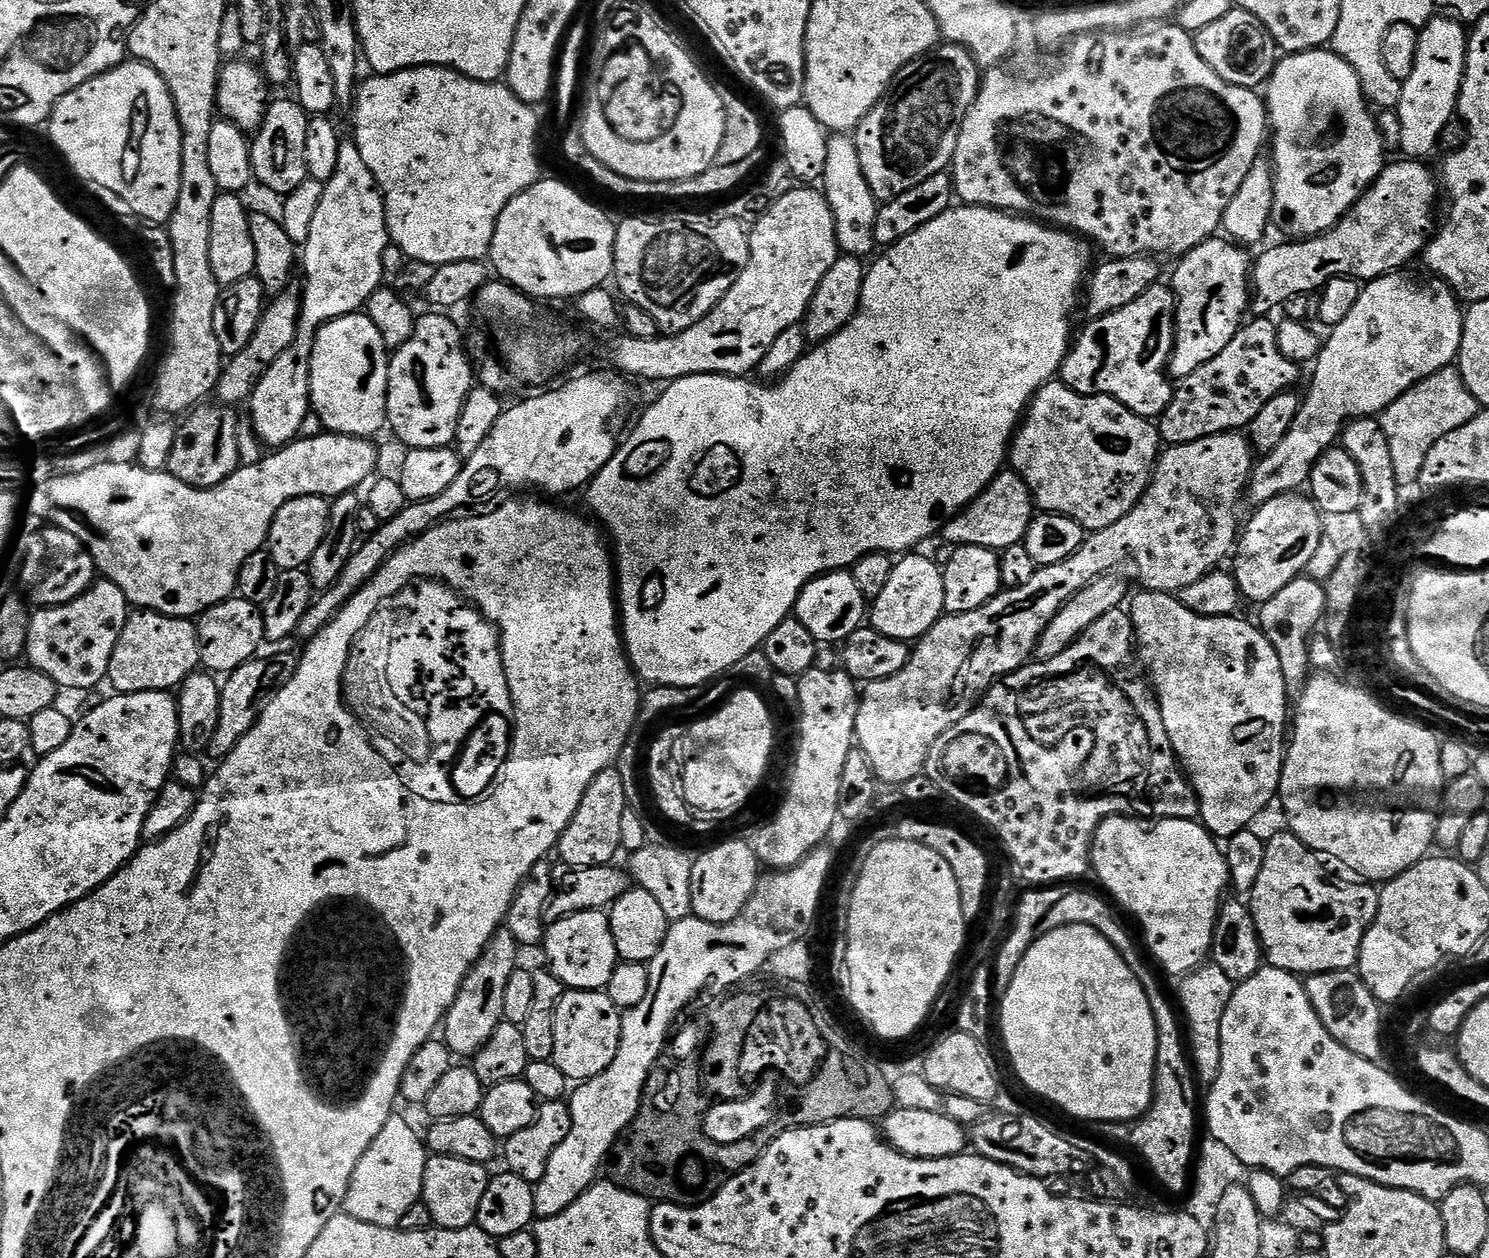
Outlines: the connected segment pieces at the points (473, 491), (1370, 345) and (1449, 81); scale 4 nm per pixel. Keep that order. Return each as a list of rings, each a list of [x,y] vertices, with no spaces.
[[[612,372],[576,376],[561,388],[549,387],[544,390],[549,392],[541,396],[520,400],[513,408],[512,405],[505,407],[494,424],[494,430],[486,436],[486,442],[482,442],[482,446],[464,460],[464,469],[458,478],[454,478],[454,486],[442,490],[438,498],[409,503],[398,518],[383,521],[380,528],[357,547],[336,585],[321,591],[313,599],[300,623],[299,635],[305,638],[319,635],[355,593],[379,572],[393,552],[459,513],[456,511],[463,504],[470,503],[483,488],[500,483],[504,488],[537,488],[540,491],[537,493],[552,497],[564,496],[575,488],[583,489],[591,484],[606,462],[614,458],[618,439],[612,433],[612,419],[623,410],[628,400],[629,381],[623,375]]]
[[[1403,271],[1391,272],[1388,276],[1379,276],[1376,280],[1367,281],[1360,289],[1360,297],[1354,306],[1354,310],[1350,310],[1350,314],[1346,314],[1346,318],[1342,318],[1342,322],[1338,327],[1331,329],[1327,334],[1326,339],[1323,341],[1320,355],[1314,361],[1316,373],[1312,376],[1312,389],[1309,390],[1308,396],[1303,397],[1300,405],[1300,412],[1294,418],[1294,426],[1286,434],[1286,438],[1282,438],[1282,442],[1278,442],[1278,446],[1273,452],[1267,453],[1263,457],[1264,460],[1255,465],[1252,479],[1246,489],[1247,495],[1252,496],[1253,505],[1259,506],[1264,504],[1270,498],[1275,496],[1285,496],[1287,492],[1299,493],[1300,488],[1309,483],[1312,478],[1312,467],[1318,462],[1318,458],[1323,452],[1328,451],[1341,439],[1342,433],[1345,428],[1354,420],[1362,420],[1365,418],[1379,417],[1380,413],[1386,411],[1392,403],[1400,397],[1403,392],[1410,390],[1420,380],[1425,380],[1428,376],[1433,376],[1435,372],[1441,372],[1446,367],[1449,367],[1460,355],[1460,343],[1462,342],[1462,334],[1464,333],[1464,312],[1462,311],[1461,301],[1458,299],[1455,292],[1439,278],[1432,278],[1429,284],[1423,284],[1420,280],[1411,280],[1410,277],[1404,276]]]
[[[1436,14],[1419,29],[1416,57],[1412,72],[1403,81],[1400,114],[1400,148],[1405,157],[1428,158],[1436,148],[1440,135],[1457,115],[1460,87],[1464,81],[1464,63],[1468,53],[1465,25],[1448,14]]]

